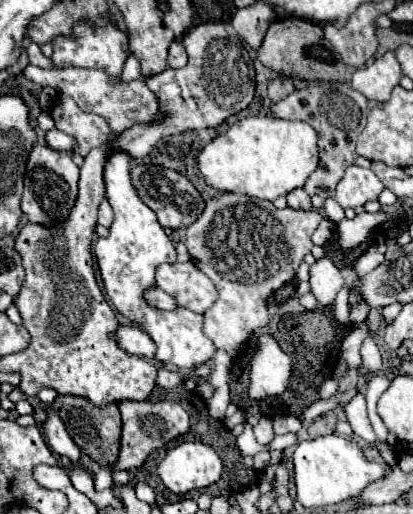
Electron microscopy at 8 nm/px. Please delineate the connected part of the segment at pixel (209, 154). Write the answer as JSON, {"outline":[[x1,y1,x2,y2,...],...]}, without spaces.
{"outline":[[246,117,234,123,226,133,212,139,202,153,198,155,198,167,204,175,206,183,230,193,244,193,260,199,274,201,280,195,288,195,290,191,304,187,306,179,318,167,318,135,316,131,304,121,284,121,276,117]]}

